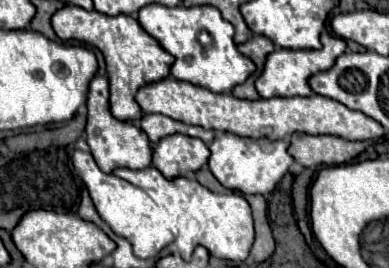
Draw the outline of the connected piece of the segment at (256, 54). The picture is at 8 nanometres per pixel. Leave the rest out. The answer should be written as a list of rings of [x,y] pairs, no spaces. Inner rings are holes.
[[[252,35],[246,43],[242,43],[242,45],[238,45],[238,51],[240,53],[244,53],[246,57],[250,57],[254,63],[256,63],[256,77],[262,73],[262,69],[264,69],[264,61],[266,61],[266,57],[274,51],[276,47],[274,47],[274,43],[268,39],[268,37],[262,37],[262,35]]]

